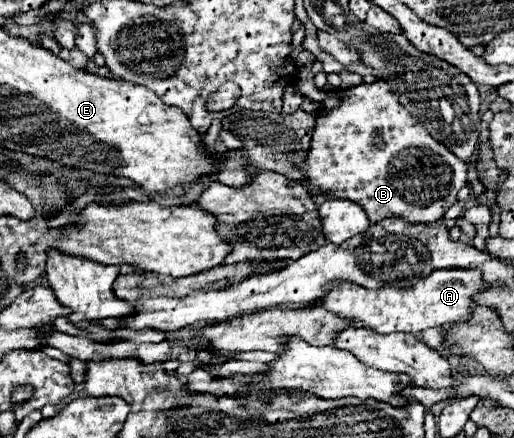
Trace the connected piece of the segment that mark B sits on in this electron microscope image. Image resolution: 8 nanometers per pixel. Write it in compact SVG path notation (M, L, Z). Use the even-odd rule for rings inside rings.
M385 80L359 84L349 90L331 90L327 94L317 114L311 150L303 164L303 172L311 188L319 188L331 198L345 198L363 206L373 224L389 216L399 216L413 224L437 222L443 218L447 208L457 202L457 192L467 184L467 164L431 138L423 124L397 100ZM375 134L385 142L381 150L373 146Z

